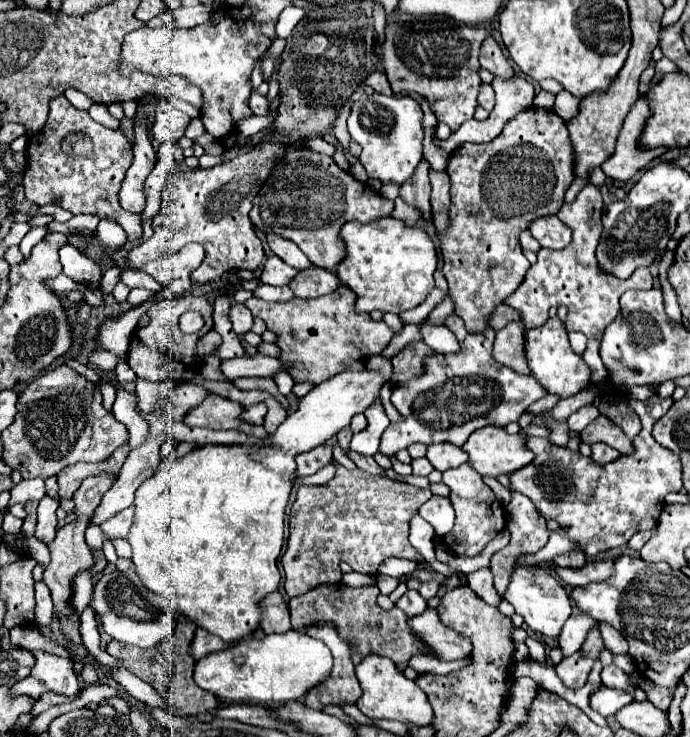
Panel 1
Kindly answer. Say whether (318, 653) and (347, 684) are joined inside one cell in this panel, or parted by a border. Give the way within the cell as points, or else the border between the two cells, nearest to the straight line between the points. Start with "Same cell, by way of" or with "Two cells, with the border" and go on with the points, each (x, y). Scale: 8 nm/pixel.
Two cells, with the border (304, 630), (311, 637), (320, 639), (327, 645), (331, 650), (333, 660), (331, 674), (327, 677), (327, 680), (312, 688), (306, 695)

